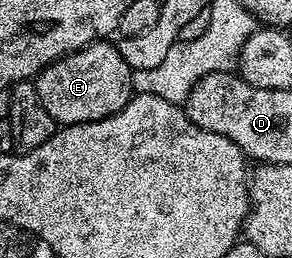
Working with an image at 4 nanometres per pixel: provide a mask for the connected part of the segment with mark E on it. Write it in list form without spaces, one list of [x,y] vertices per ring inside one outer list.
[[[108,39],[97,40],[94,44],[83,46],[79,51],[59,57],[54,64],[49,64],[35,78],[39,90],[39,102],[47,109],[47,114],[57,121],[58,125],[82,124],[92,120],[102,120],[127,106],[127,102],[135,95],[133,90],[133,69],[123,62],[123,54],[119,54],[116,43]]]

